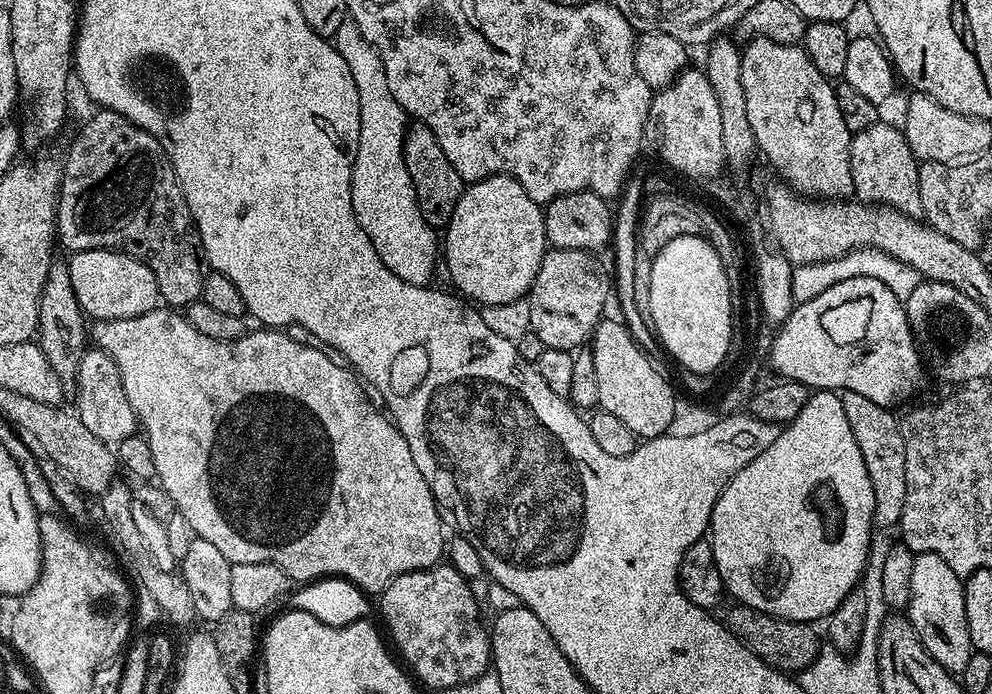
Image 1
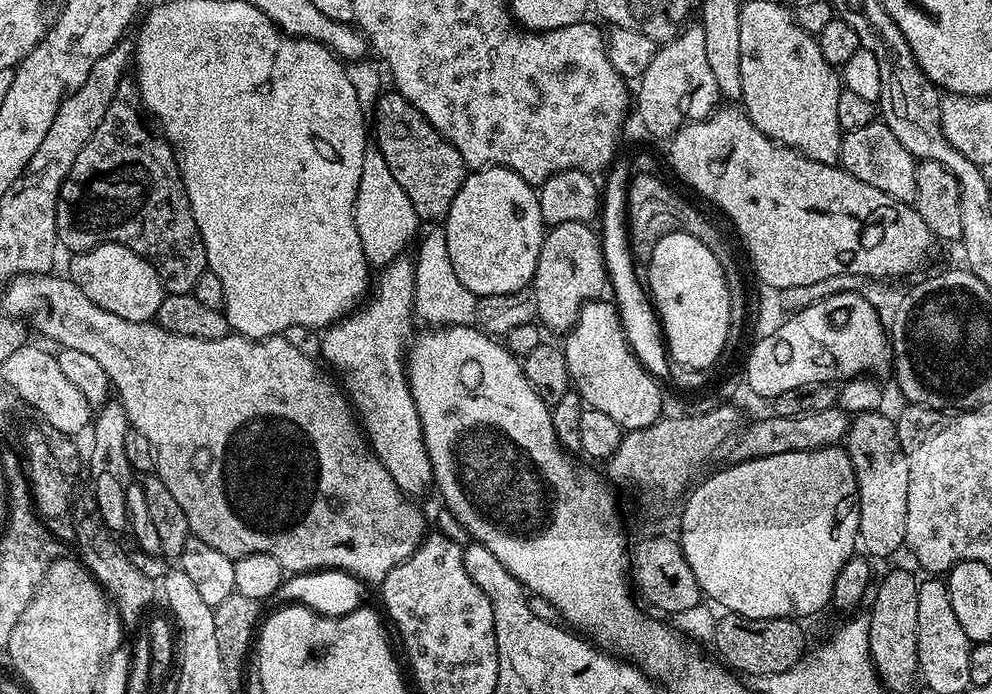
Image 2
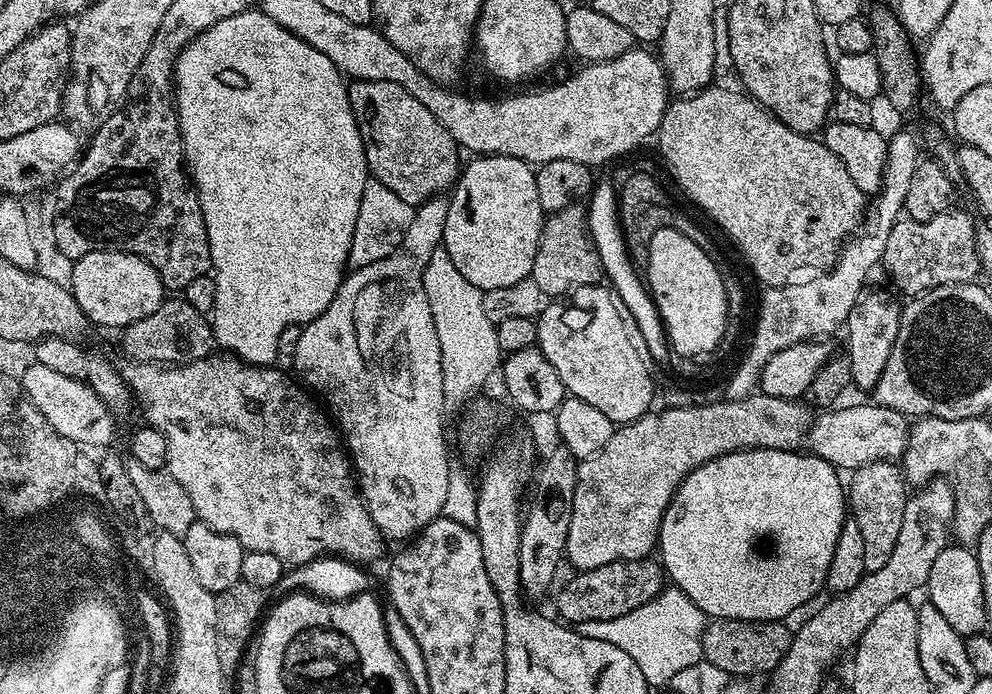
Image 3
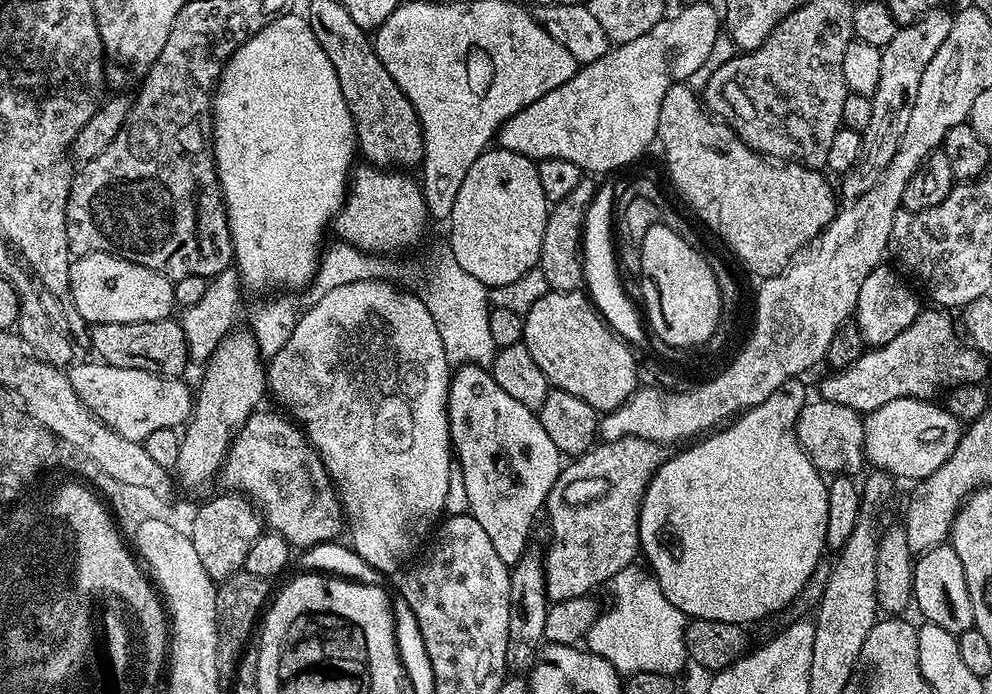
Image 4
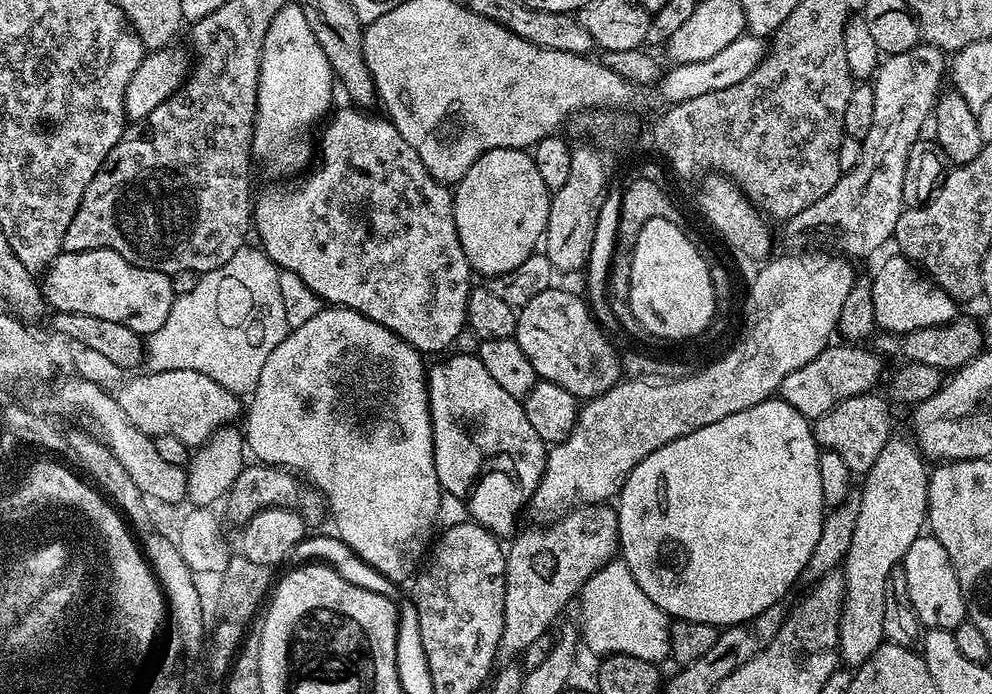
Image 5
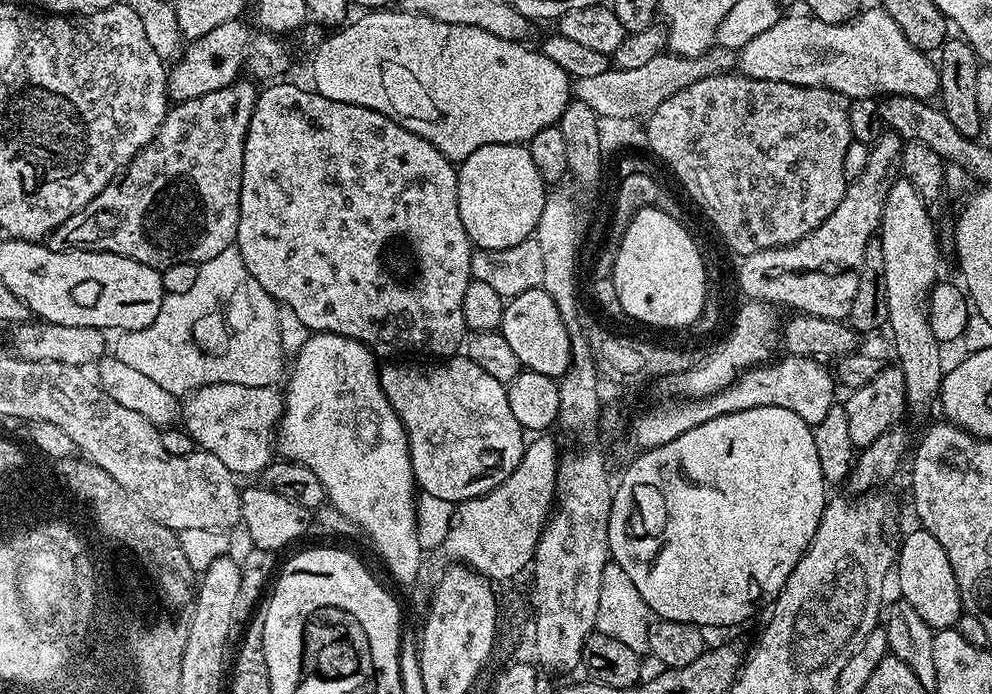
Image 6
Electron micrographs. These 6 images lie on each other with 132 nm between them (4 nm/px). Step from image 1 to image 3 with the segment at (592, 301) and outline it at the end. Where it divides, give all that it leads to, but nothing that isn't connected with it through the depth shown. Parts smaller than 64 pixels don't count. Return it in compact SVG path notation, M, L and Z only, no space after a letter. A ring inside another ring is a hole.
M583 203L566 206L566 210L547 213L538 242L538 254L534 254L530 278L538 282L538 290L542 290L548 298L563 297L584 284L601 283L599 254L592 244L588 230L588 210Z

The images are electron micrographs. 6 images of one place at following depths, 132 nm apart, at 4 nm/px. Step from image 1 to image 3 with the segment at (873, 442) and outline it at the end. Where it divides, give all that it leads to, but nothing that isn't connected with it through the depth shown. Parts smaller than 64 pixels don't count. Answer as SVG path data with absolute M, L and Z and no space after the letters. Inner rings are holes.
M890 460L864 464L855 469L851 476L852 481L846 484L846 504L851 509L851 519L858 522L862 533L866 549L866 572L882 570L898 542L902 510L906 510L910 488L904 479L901 465Z

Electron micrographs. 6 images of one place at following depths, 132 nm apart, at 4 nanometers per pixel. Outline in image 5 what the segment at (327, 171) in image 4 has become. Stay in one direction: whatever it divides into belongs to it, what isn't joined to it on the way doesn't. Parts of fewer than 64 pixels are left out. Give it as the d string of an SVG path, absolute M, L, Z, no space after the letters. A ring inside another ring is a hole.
M299 2L282 6L262 42L256 125L252 131L253 157L276 175L273 177L296 169L303 160L308 131L319 125L333 107L332 84L334 88L332 67L322 46L318 46L318 38L314 38L314 30L310 30L310 22L306 22L306 14L302 14L302 6Z

